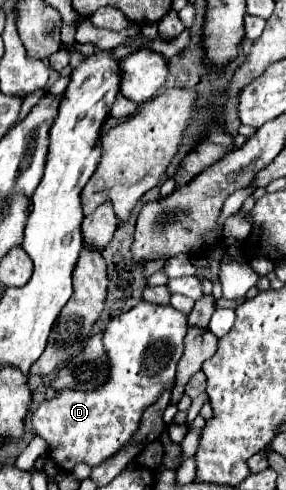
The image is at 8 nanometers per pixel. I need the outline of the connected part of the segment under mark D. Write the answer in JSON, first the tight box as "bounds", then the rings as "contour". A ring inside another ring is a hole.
{"bounds":[31,302,187,472],"contour":[[[139,302],[129,312],[109,322],[105,336],[103,336],[103,344],[105,344],[105,350],[111,362],[109,380],[95,392],[63,390],[57,394],[55,400],[43,402],[31,418],[37,436],[47,440],[49,456],[59,464],[61,470],[71,472],[73,466],[79,462],[99,466],[103,460],[113,456],[117,450],[121,450],[129,442],[129,438],[139,428],[139,418],[143,410],[151,406],[161,396],[163,390],[175,384],[175,366],[183,354],[185,334],[187,334],[187,316],[169,304]]]}

